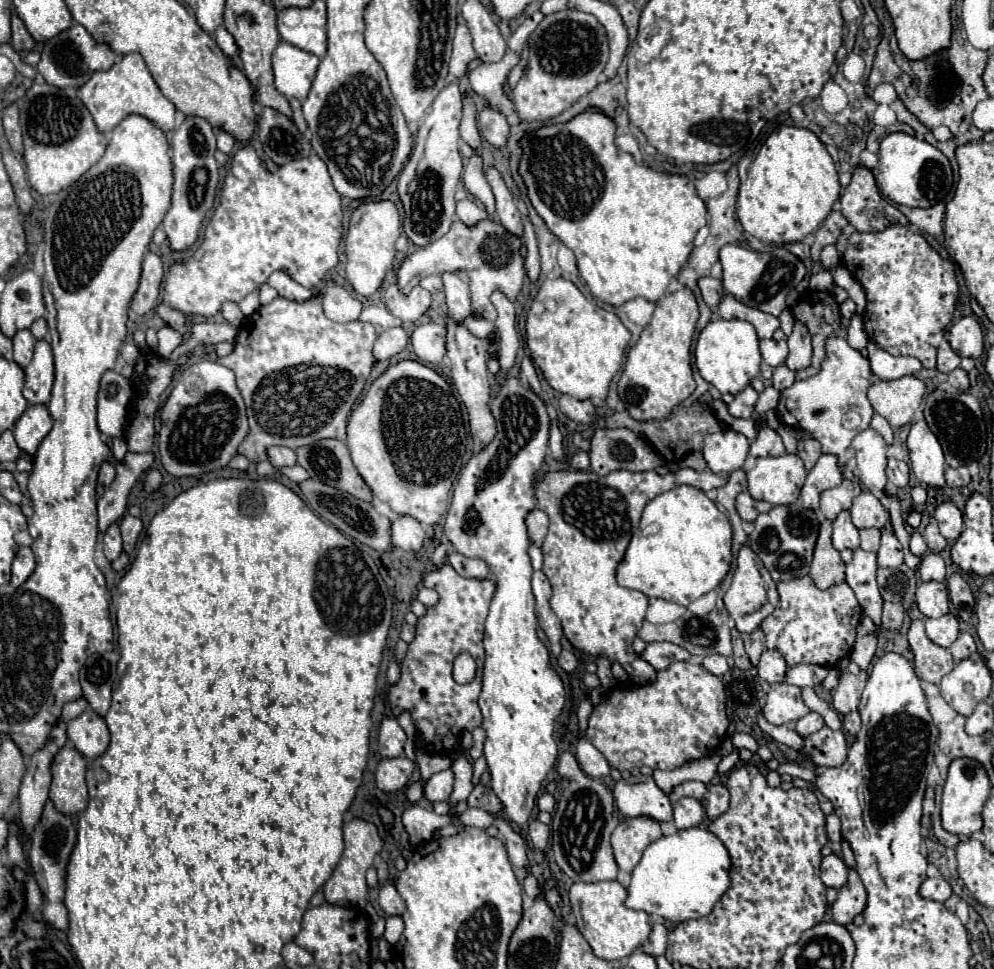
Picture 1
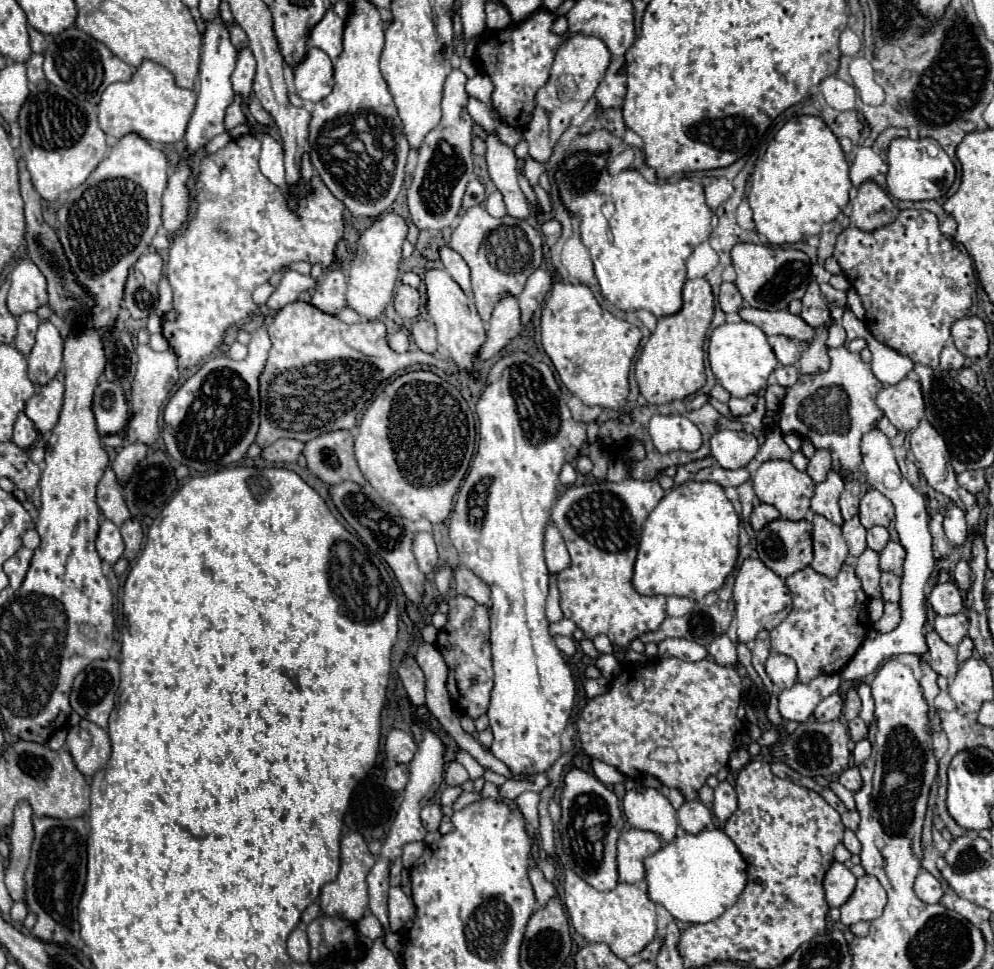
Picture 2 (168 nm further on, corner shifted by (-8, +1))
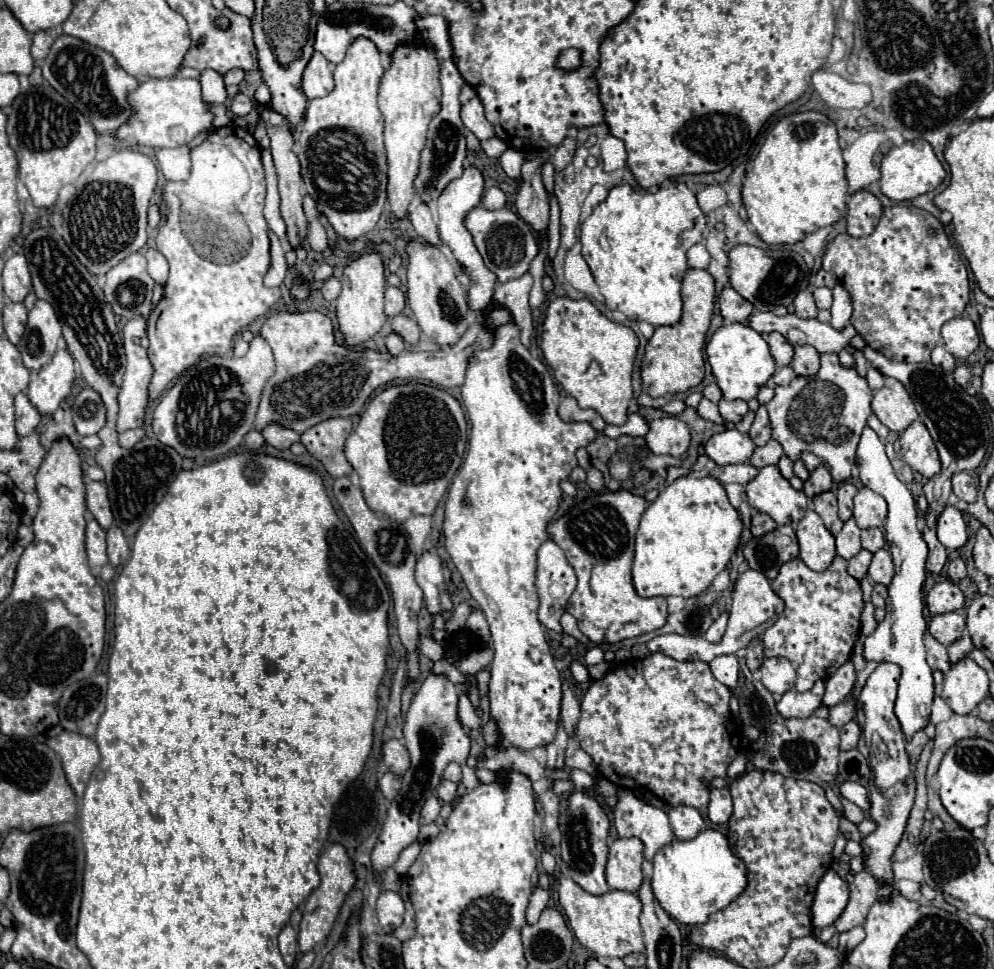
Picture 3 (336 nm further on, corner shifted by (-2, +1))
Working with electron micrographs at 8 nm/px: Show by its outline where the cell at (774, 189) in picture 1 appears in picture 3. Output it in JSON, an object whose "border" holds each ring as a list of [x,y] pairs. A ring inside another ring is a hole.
{"border":[[[801,112],[781,118],[756,155],[746,165],[743,204],[763,242],[773,246],[795,244],[805,234],[817,232],[845,214],[845,162],[835,124],[825,114]]]}

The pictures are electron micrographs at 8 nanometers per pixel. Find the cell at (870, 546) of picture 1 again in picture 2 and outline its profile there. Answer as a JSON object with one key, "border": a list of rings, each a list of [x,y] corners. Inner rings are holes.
{"border":[[[875,526],[875,528],[871,528],[871,530],[867,532],[867,546],[869,546],[871,550],[881,552],[887,542],[889,542],[889,532],[887,532],[887,528]]]}

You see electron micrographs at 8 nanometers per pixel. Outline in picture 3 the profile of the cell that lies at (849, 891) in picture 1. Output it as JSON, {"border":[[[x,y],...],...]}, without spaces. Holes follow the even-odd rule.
{"border":[[[863,870],[863,872],[855,874],[855,880],[851,882],[849,888],[851,888],[849,904],[835,922],[837,932],[845,932],[853,926],[861,926],[865,922],[865,916],[867,916],[869,908],[877,902],[879,884],[869,872]]]}

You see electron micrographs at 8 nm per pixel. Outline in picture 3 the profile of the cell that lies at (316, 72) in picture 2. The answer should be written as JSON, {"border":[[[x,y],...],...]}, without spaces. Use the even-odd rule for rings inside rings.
{"border":[[[313,52],[301,80],[301,90],[309,100],[327,96],[333,90],[333,74],[327,58],[321,52]]]}

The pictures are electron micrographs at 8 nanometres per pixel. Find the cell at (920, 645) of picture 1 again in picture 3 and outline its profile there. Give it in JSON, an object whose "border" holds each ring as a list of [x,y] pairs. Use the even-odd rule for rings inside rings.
{"border":[[[925,634],[925,648],[927,648],[927,664],[933,670],[941,670],[943,674],[947,674],[951,668],[951,662],[947,658],[947,648],[939,644],[931,634]]]}

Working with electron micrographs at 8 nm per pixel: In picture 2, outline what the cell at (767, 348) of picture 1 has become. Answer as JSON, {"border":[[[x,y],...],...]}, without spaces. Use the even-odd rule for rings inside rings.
{"border":[[[775,336],[775,340],[773,340],[773,352],[775,352],[775,356],[777,356],[777,360],[781,362],[781,364],[797,364],[797,360],[799,360],[799,344],[795,342],[795,340],[791,340],[791,338],[787,338],[787,336]]]}

